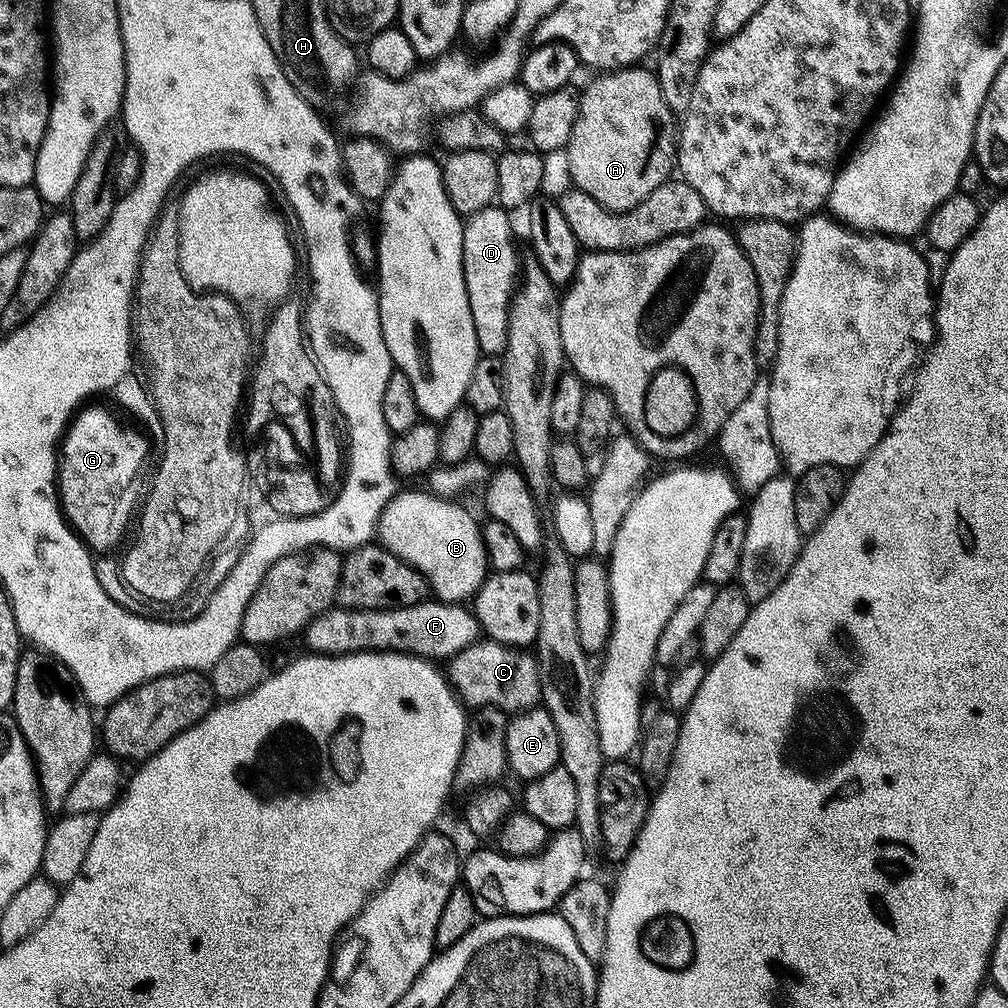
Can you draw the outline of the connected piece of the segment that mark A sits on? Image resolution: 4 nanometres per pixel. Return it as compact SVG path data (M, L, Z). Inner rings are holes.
M629 66L619 70L605 71L603 74L597 75L600 76L597 80L592 80L585 86L584 92L579 93L580 113L574 122L574 130L570 134L570 142L567 146L572 184L582 189L586 194L590 194L590 198L597 200L603 208L607 208L610 212L625 212L634 206L638 206L638 202L642 202L642 198L646 198L658 186L662 186L662 182L669 179L674 172L676 145L678 143L678 120L662 94L660 83L656 80L655 71L648 69L647 72L646 69L640 67L644 66Z

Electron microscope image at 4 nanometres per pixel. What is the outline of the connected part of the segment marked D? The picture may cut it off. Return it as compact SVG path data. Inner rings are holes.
M489 206L464 220L462 266L466 298L470 302L470 318L474 318L476 347L486 356L500 356L504 351L512 296L516 293L522 271L522 256L516 253L512 220L508 216L511 215L505 209Z

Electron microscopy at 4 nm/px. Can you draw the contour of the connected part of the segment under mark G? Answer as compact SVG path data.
M89 398L82 402L72 404L68 408L68 416L64 416L64 424L60 424L60 432L56 432L56 440L52 440L52 504L56 504L56 516L60 516L60 524L64 524L64 532L80 544L80 552L88 556L88 560L123 560L126 542L135 537L136 530L141 527L140 507L143 506L150 492L155 487L158 479L158 466L162 462L162 437L159 431L148 432L131 432L130 429L124 428L132 420L132 404L128 400L104 400L108 398Z

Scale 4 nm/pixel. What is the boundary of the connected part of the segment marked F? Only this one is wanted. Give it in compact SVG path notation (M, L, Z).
M437 598L412 603L406 607L342 608L333 606L309 622L303 639L308 639L307 651L322 656L345 656L351 652L407 652L424 659L451 659L481 637L482 629L475 613L461 603L441 602Z

